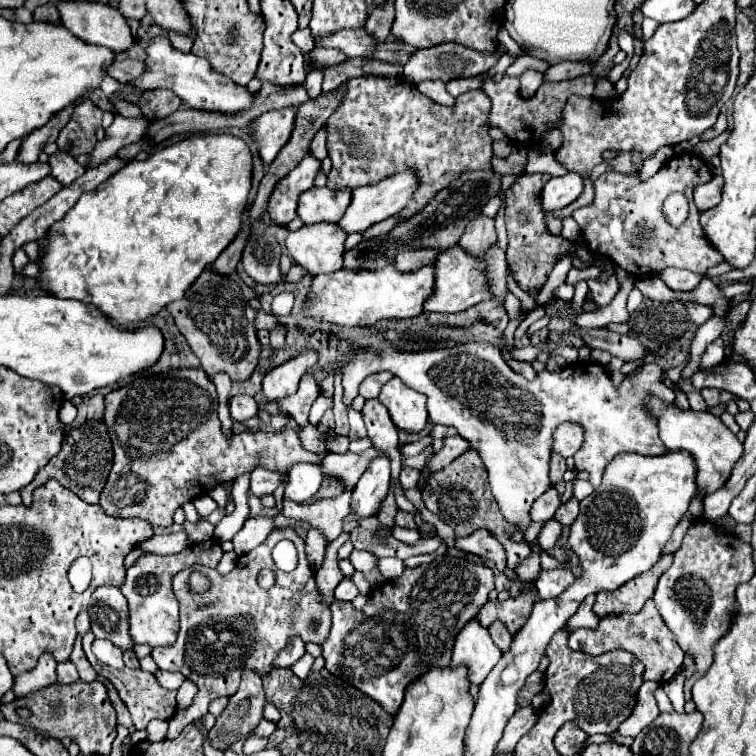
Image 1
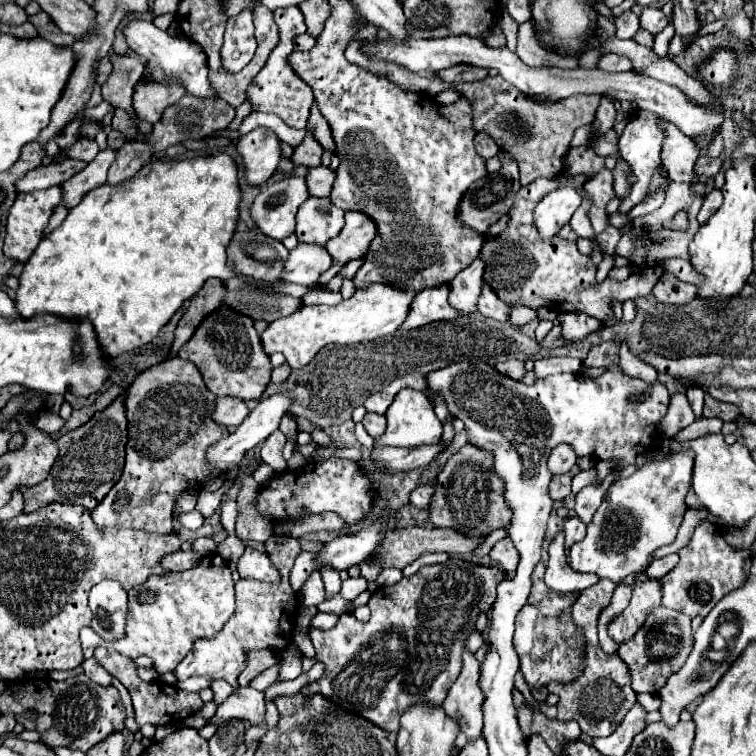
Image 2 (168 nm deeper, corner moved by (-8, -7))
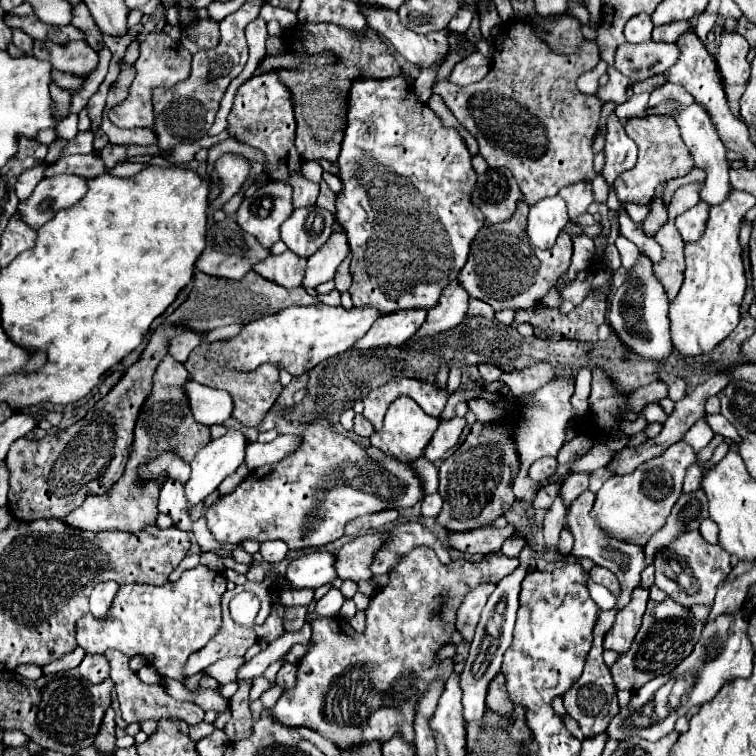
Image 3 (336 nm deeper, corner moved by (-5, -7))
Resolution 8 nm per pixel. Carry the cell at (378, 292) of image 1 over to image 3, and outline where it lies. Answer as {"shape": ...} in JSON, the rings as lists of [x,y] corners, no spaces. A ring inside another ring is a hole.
{"shape":[[[315,304],[315,306],[291,306],[285,308],[273,316],[259,318],[243,328],[243,332],[231,340],[221,340],[211,344],[209,358],[217,360],[221,366],[227,362],[231,368],[237,370],[255,370],[263,362],[281,364],[285,366],[291,376],[299,376],[305,370],[311,370],[319,362],[323,362],[329,356],[341,354],[347,348],[351,348],[369,328],[373,322],[381,316],[377,308],[343,308],[343,306],[327,306],[327,304]]]}

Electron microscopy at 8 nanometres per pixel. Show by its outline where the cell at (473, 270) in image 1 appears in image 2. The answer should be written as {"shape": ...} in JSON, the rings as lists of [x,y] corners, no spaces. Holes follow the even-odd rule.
{"shape":[[[442,284],[440,288],[426,288],[414,296],[410,312],[400,328],[402,330],[422,328],[432,322],[456,320],[456,318],[458,318],[456,310],[448,304],[448,284]]]}

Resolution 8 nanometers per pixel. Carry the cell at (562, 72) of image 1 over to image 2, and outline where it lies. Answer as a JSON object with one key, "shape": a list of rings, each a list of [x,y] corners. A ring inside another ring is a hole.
{"shape":[[[604,54],[600,58],[600,70],[606,70],[606,72],[628,72],[628,70],[632,70],[632,62],[626,56]]]}

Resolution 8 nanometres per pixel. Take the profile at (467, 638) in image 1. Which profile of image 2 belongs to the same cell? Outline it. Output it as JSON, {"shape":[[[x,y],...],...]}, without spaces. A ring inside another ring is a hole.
{"shape":[[[464,652],[462,672],[458,680],[452,684],[448,698],[442,704],[446,716],[458,722],[468,742],[474,742],[480,736],[480,728],[482,728],[482,716],[480,716],[482,692],[478,686],[478,676],[480,676],[478,666],[480,662],[474,658],[474,654]]]}

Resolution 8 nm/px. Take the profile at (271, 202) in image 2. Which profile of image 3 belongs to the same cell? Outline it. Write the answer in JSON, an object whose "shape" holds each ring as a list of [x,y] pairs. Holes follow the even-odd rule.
{"shape":[[[267,182],[243,200],[235,220],[245,232],[257,236],[263,246],[271,248],[281,238],[279,228],[293,210],[293,188],[285,182]]]}

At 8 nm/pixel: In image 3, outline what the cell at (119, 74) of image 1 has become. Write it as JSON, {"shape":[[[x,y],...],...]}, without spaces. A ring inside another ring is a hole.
{"shape":[[[35,42],[33,56],[37,60],[47,60],[53,68],[71,72],[77,76],[91,74],[99,64],[99,54],[85,42],[71,42],[71,44],[55,44],[55,42]]]}

